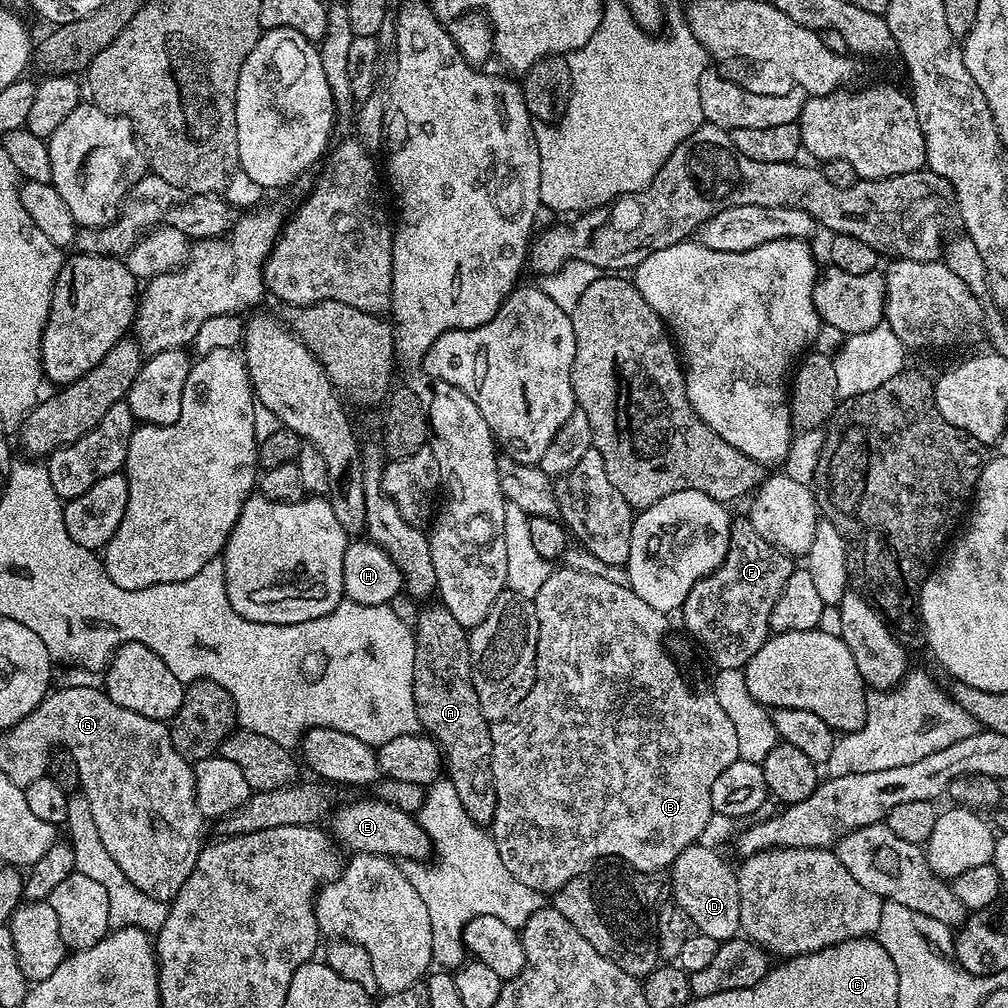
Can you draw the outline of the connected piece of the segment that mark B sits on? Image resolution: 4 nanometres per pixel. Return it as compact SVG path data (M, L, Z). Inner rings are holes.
M560 568L556 572L555 569L549 571L546 582L542 582L542 590L538 590L534 603L540 627L536 647L536 681L516 711L505 720L492 724L496 809L490 831L498 846L498 858L502 858L506 870L510 870L510 874L514 874L522 886L530 886L541 894L555 894L559 888L566 886L566 882L570 882L570 878L603 861L600 860L603 856L612 856L608 858L615 858L637 872L663 873L672 867L672 863L687 847L701 839L700 835L707 830L708 823L714 820L710 790L714 790L718 774L740 759L738 730L734 730L734 722L730 722L726 710L718 706L715 692L695 692L688 685L687 678L680 673L679 666L672 661L664 645L669 617L654 610L654 606L646 606L646 602L642 602L642 598L638 598L638 594L634 594L627 584L610 582L592 570L583 572L580 568Z

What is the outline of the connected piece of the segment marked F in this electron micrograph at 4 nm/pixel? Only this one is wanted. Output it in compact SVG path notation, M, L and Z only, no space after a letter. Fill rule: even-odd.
M746 518L732 526L732 545L726 558L710 573L697 579L684 600L684 624L697 642L708 651L717 669L743 670L770 637L770 610L794 571L793 557L775 548Z

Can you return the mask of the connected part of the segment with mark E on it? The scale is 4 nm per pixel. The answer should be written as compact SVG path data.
M375 798L352 800L349 804L341 803L330 817L331 835L337 845L349 853L374 854L405 860L427 861L433 855L432 839L422 830L419 819L411 812L403 812L386 802Z

